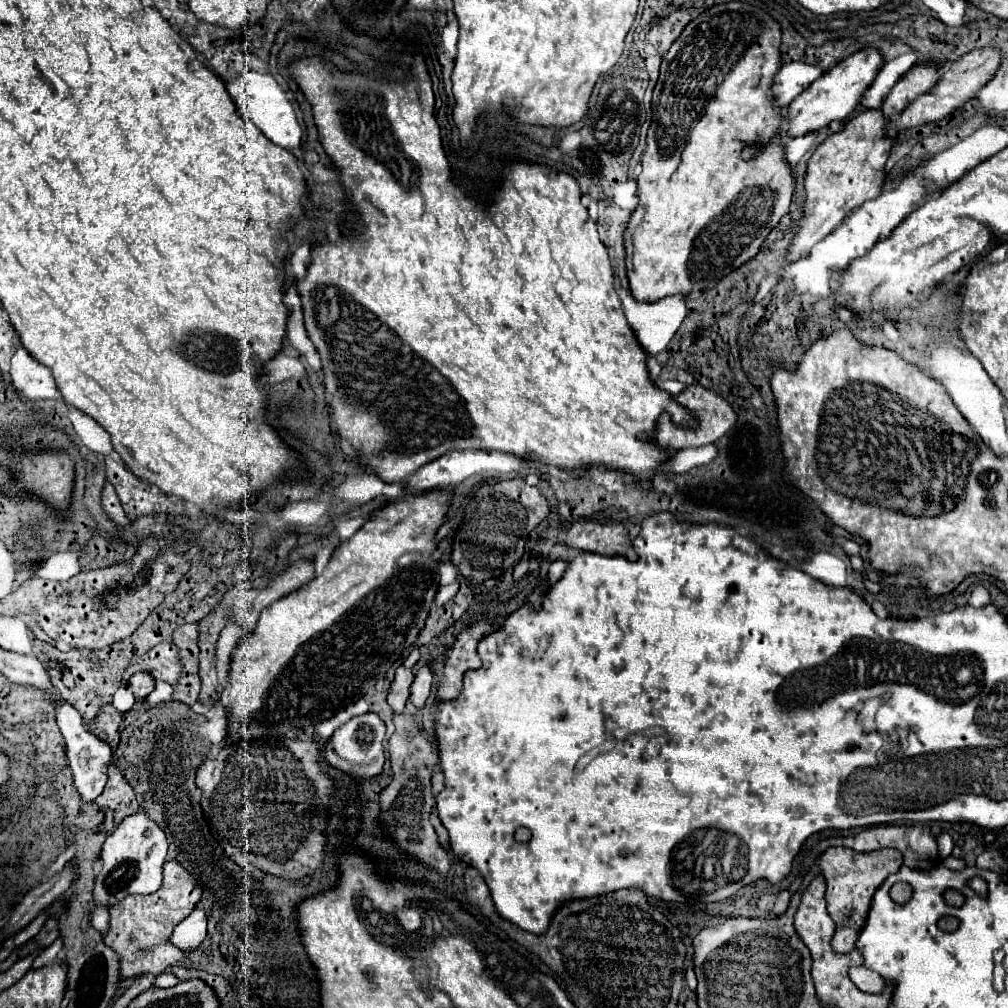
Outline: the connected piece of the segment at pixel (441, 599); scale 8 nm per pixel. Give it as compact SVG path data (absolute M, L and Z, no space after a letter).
M457 579L449 585L439 587L434 600L435 605L439 607L443 606L443 604L446 604L449 600L451 600L458 591L459 581Z

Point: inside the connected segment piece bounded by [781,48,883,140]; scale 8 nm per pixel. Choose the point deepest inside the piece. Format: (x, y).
(833, 96)

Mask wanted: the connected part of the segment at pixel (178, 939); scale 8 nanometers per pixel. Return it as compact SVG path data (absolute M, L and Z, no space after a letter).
M195 908L191 916L187 916L183 922L175 926L173 934L169 936L169 942L183 952L195 952L201 946L205 934L207 934L207 916L201 908Z

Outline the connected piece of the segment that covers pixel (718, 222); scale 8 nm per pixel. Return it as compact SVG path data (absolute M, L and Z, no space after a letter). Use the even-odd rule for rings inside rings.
M727 2L727 4L719 4L719 6L705 10L701 16L697 16L697 20L689 22L685 26L685 30L681 32L681 36L673 42L673 46L665 54L665 60L661 64L661 74L659 74L659 80L653 90L653 118L651 118L651 126L647 132L649 142L647 142L647 148L641 156L643 170L637 176L639 204L633 210L633 214L627 222L625 234L623 234L627 258L633 266L633 272L627 272L629 290L637 302L657 302L657 300L661 300L665 296L673 296L673 294L687 296L691 292L703 290L703 284L707 284L707 282L715 282L715 280L725 278L727 274L731 274L733 270L743 266L747 260L751 260L759 252L759 246L767 238L771 228L775 228L777 222L781 220L781 216L785 216L789 212L795 184L793 184L791 168L787 166L787 162L783 158L783 144L777 138L779 122L783 122L783 114L775 112L773 98L771 98L773 76L781 68L779 46L781 46L781 28L767 12L763 12L761 8L753 8L745 2ZM755 138L765 140L763 152L757 154L753 160L743 160L741 150L747 144L751 144Z

